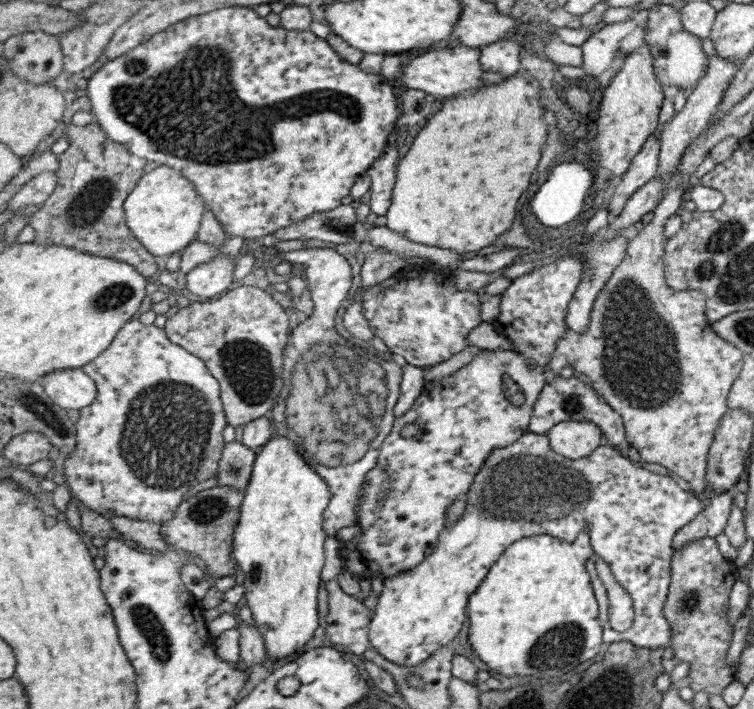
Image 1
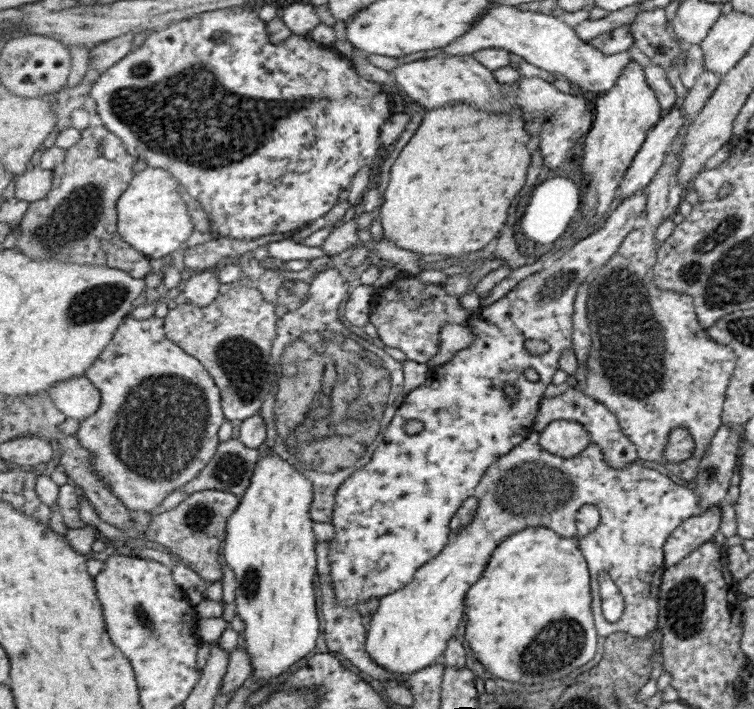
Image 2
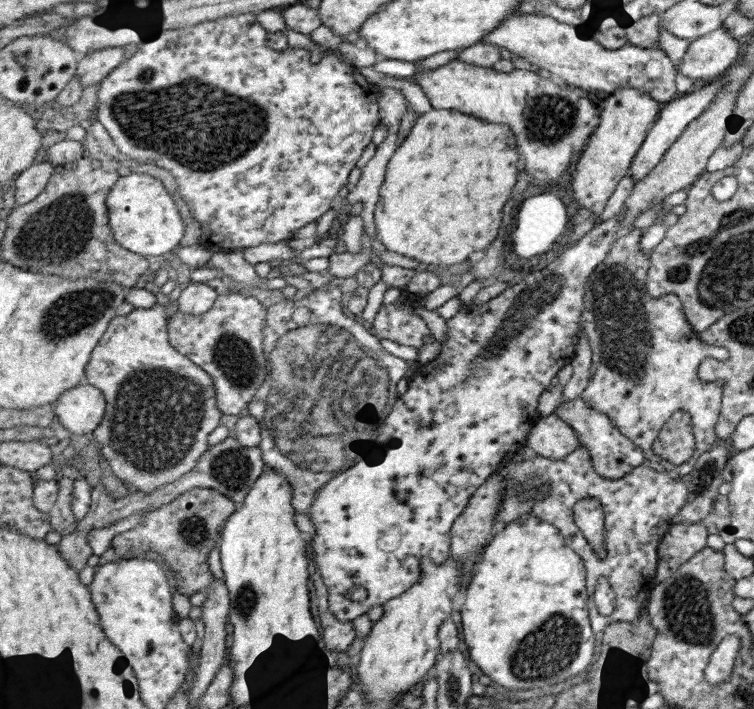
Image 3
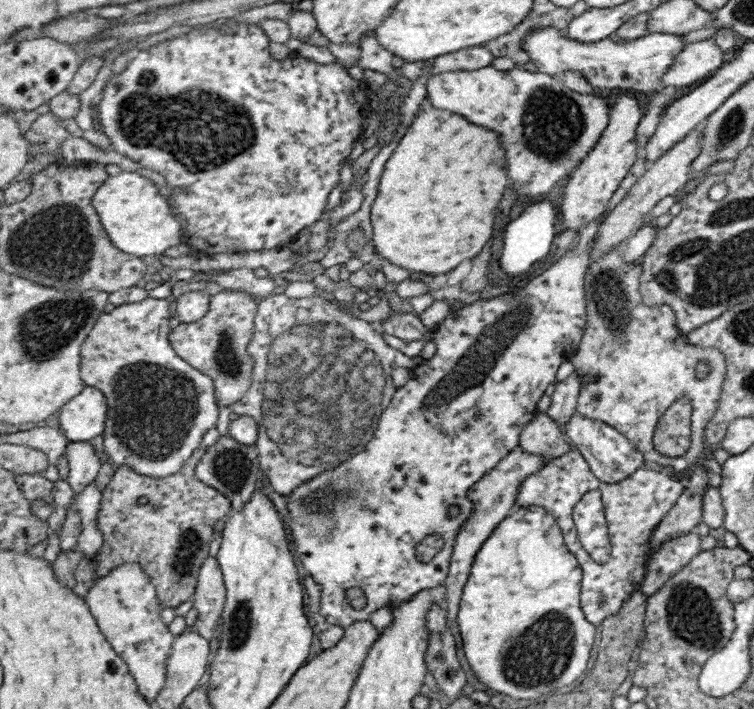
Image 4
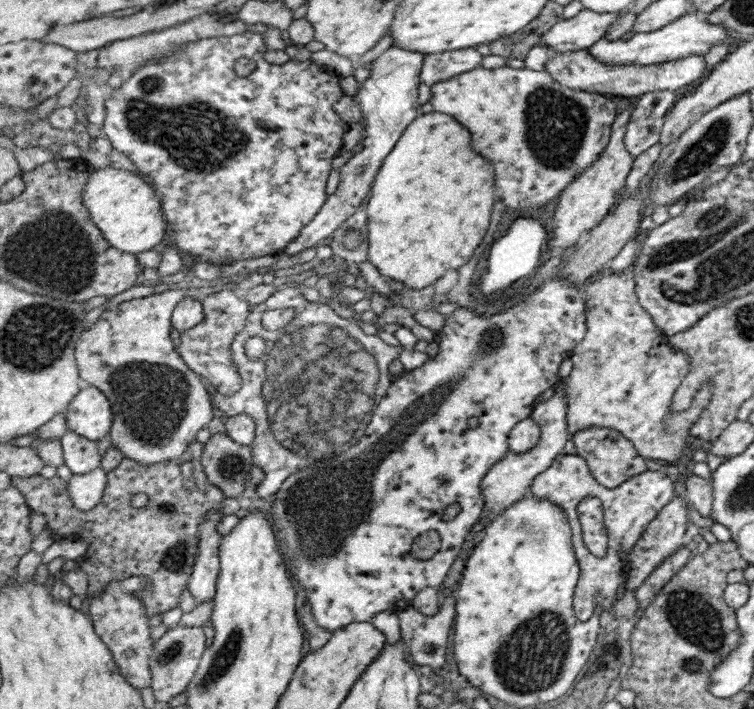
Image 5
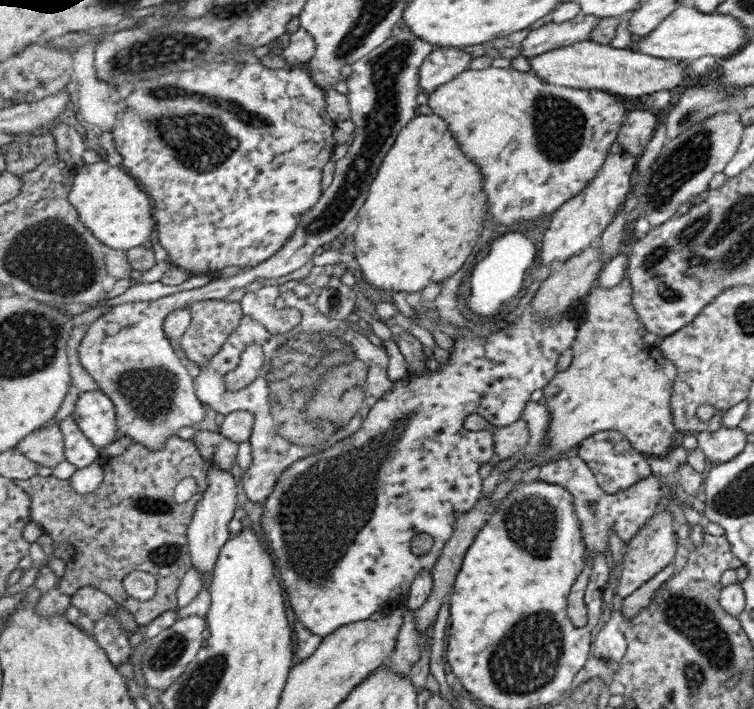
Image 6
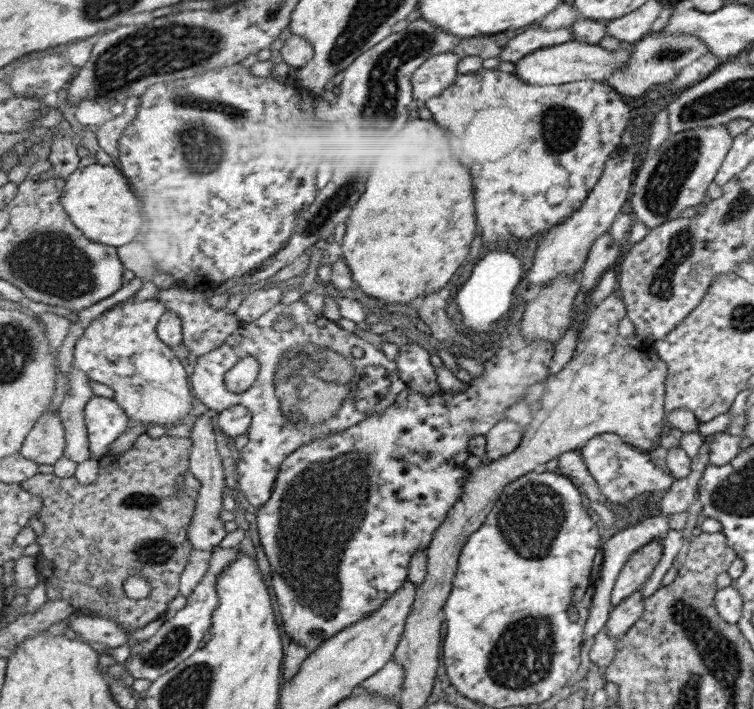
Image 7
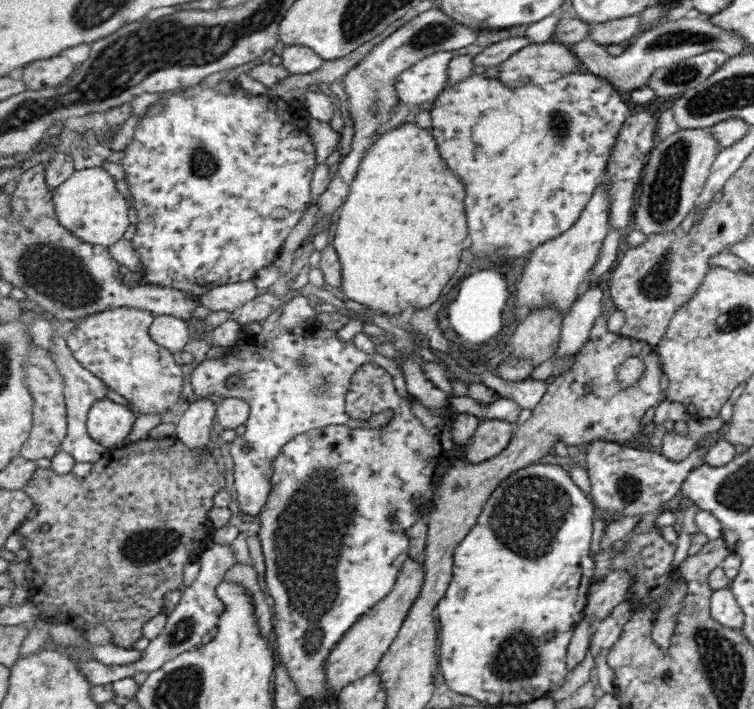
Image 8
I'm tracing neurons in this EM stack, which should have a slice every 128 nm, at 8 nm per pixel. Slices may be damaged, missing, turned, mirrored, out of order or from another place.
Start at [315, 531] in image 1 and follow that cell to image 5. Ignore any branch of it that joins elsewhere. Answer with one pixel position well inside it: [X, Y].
[258, 647]

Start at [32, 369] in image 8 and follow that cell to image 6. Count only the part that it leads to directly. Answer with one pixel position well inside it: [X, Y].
[46, 447]

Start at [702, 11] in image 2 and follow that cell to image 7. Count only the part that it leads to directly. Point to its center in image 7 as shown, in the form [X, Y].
[634, 27]

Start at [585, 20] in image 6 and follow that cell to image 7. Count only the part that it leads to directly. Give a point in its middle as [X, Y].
[530, 41]

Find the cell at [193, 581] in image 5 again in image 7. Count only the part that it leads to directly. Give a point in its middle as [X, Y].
[208, 529]

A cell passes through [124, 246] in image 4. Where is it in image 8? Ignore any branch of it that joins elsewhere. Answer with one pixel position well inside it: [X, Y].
[89, 204]

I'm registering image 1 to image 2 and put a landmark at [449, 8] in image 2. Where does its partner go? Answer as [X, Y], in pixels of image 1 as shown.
[449, 8]

